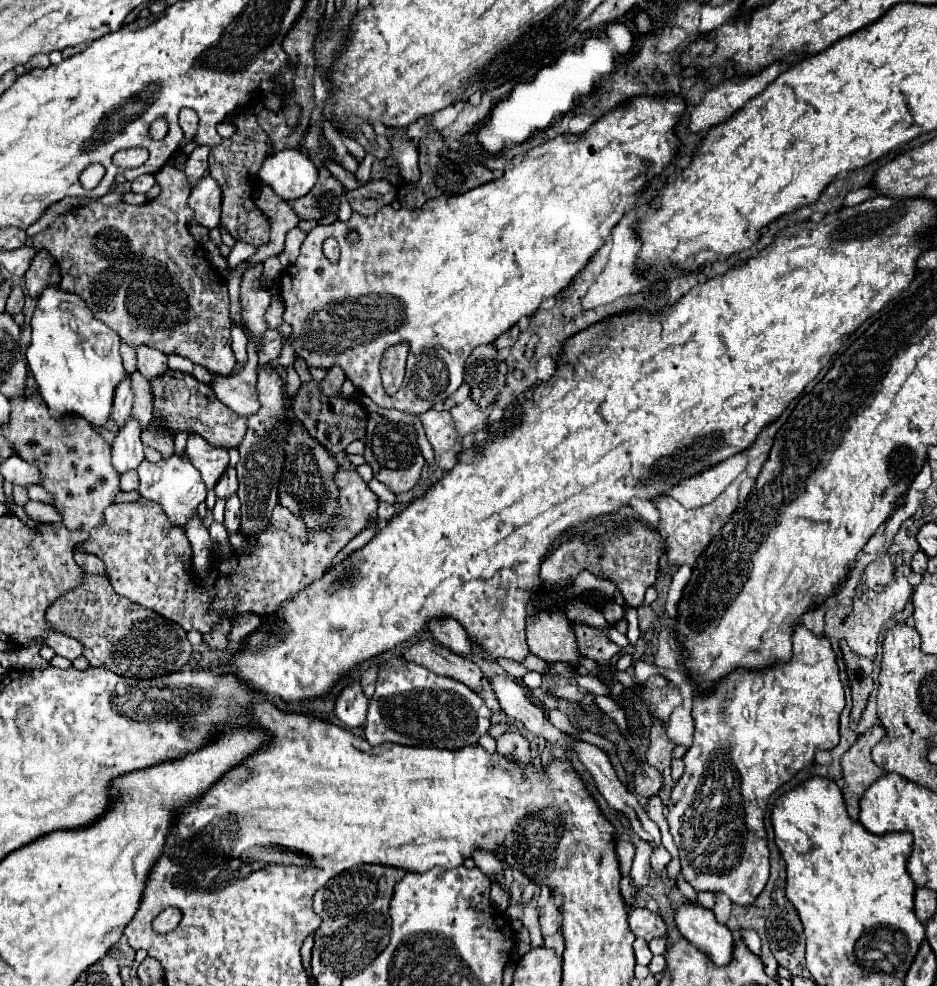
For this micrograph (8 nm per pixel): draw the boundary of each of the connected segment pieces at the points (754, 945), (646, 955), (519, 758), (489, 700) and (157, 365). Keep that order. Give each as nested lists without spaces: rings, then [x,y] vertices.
[[[743,929],[742,936],[748,948],[754,954],[761,957],[761,940],[758,934],[752,929]]]
[[[637,938],[637,940],[635,940],[635,944],[633,944],[633,948],[635,948],[635,958],[637,958],[637,964],[647,966],[647,964],[651,962],[651,958],[653,958],[653,954],[649,952],[647,942],[645,942],[643,938]]]
[[[505,732],[497,738],[497,752],[519,766],[531,762],[531,748],[529,740],[519,732]]]
[[[423,640],[423,642],[407,648],[403,654],[405,654],[405,660],[425,666],[425,668],[433,670],[433,674],[461,680],[465,686],[473,688],[473,692],[477,692],[485,700],[489,710],[503,714],[501,706],[497,704],[497,696],[493,696],[493,686],[489,684],[489,678],[469,658],[457,656],[433,640]]]
[[[139,344],[135,348],[137,352],[137,370],[145,376],[145,378],[157,378],[167,370],[167,356],[159,350],[153,350],[147,344]]]

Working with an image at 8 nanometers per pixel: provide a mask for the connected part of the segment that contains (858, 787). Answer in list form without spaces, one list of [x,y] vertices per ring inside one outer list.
[[[873,726],[867,730],[841,758],[843,766],[843,796],[847,804],[847,812],[853,820],[859,818],[859,800],[865,794],[865,790],[881,776],[885,774],[873,760],[871,760],[871,750],[879,740],[883,740],[885,728],[883,726]]]

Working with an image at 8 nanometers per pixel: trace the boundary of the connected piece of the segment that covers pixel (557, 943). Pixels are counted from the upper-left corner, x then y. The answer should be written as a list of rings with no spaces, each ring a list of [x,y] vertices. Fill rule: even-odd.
[[[557,930],[553,936],[547,936],[547,938],[545,938],[545,946],[555,948],[555,950],[557,950],[557,954],[561,956],[561,954],[563,954],[563,948],[565,948],[565,938],[563,938],[561,930]]]

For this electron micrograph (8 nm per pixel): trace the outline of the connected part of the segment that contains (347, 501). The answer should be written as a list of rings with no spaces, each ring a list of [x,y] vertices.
[[[339,468],[333,480],[339,492],[339,512],[329,528],[309,530],[301,516],[293,516],[293,512],[277,504],[265,532],[255,536],[257,546],[253,552],[237,556],[231,552],[227,558],[215,558],[215,574],[213,564],[207,576],[195,574],[191,544],[185,532],[169,524],[161,506],[151,500],[109,506],[105,510],[105,524],[91,530],[89,538],[79,542],[75,550],[93,552],[105,562],[109,582],[119,596],[159,612],[187,632],[197,630],[205,634],[225,618],[233,620],[241,614],[265,616],[273,608],[279,608],[329,570],[333,558],[345,544],[367,526],[367,518],[377,518],[377,496],[355,470]]]

